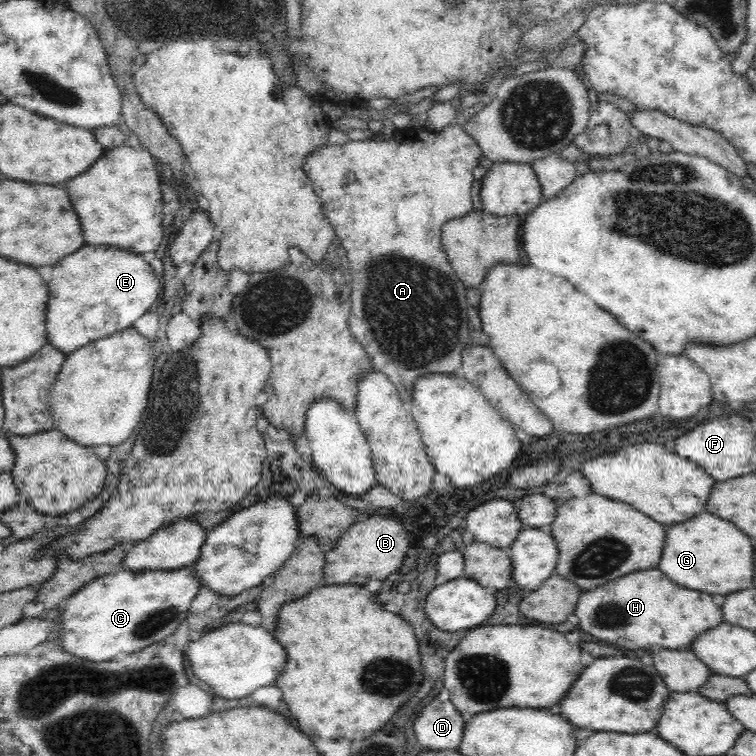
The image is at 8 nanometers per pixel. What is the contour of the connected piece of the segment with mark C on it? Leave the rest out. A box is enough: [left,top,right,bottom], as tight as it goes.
[59,567,200,662]

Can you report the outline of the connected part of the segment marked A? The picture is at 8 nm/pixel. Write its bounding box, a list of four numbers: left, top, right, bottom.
[304,125,483,406]

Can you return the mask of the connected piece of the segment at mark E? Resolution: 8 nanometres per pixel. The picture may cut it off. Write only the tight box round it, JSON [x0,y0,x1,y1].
[48,246,158,352]

